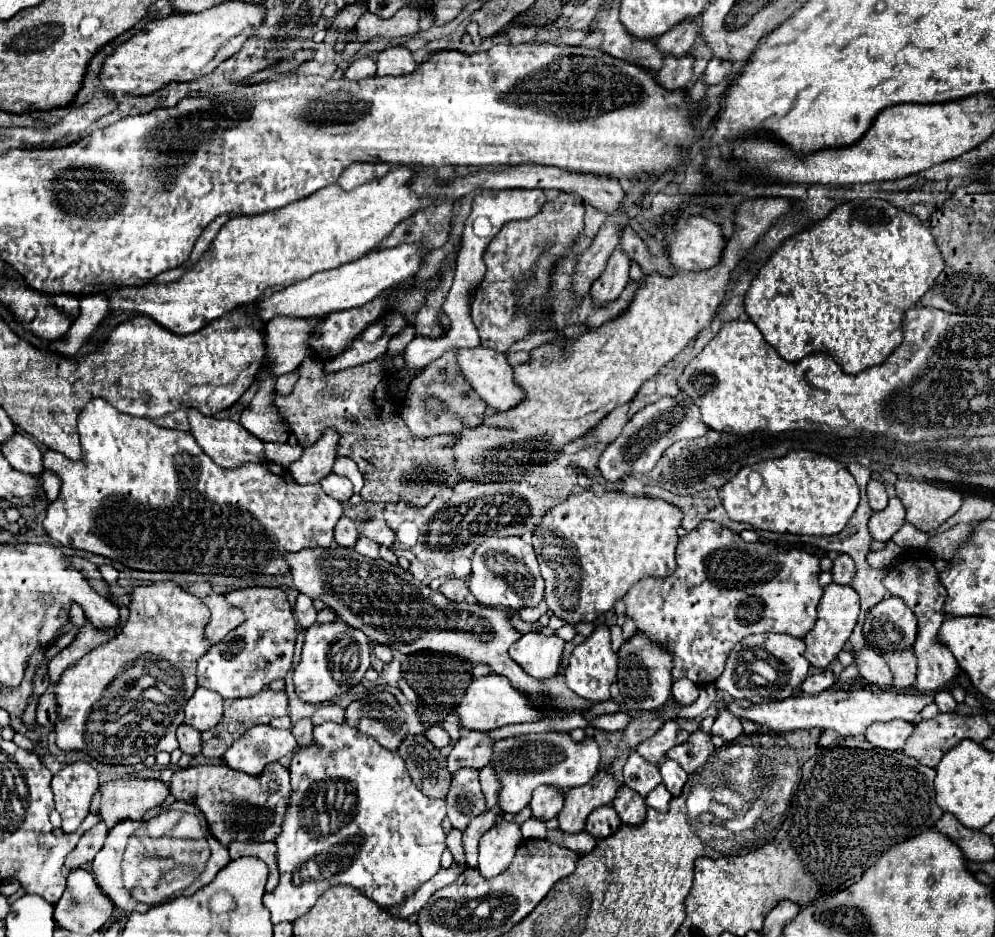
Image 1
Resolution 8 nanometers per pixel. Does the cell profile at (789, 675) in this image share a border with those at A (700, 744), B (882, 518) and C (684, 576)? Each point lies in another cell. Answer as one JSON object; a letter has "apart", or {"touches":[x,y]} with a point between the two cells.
{"A":"apart","B":"apart","C":{"touches":[755,633]}}

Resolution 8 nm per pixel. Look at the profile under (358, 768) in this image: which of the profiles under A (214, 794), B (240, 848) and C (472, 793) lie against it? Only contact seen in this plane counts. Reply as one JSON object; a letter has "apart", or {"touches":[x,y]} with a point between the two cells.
{"A":{"touches":[287,803]},"B":{"touches":[278,868]},"C":{"touches":[445,807]}}

